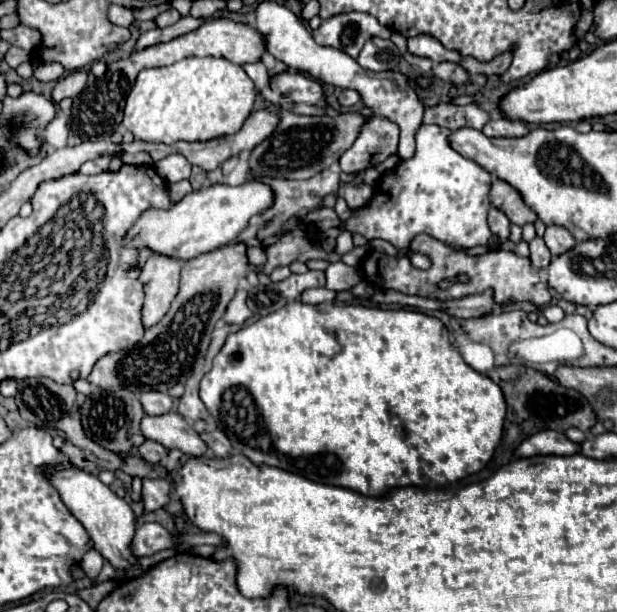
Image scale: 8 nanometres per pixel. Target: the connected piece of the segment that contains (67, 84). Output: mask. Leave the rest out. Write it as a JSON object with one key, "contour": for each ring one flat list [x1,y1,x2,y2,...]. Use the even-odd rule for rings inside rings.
{"contour":[[71,71,55,83,51,97,53,97,53,101,61,101,65,97,79,95,83,91,85,83,87,83,87,71]]}

